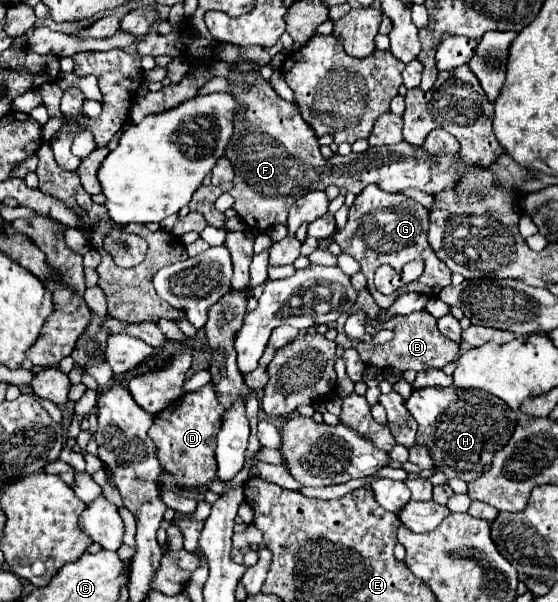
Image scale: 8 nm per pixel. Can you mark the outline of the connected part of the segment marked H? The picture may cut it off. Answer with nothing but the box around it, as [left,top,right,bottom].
[405,388,517,482]

